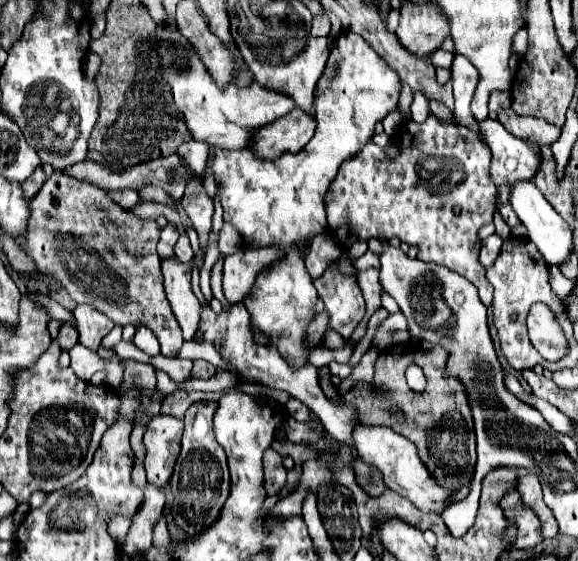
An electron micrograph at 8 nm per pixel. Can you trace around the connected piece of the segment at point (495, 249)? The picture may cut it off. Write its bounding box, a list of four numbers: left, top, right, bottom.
[481,237,501,267]

